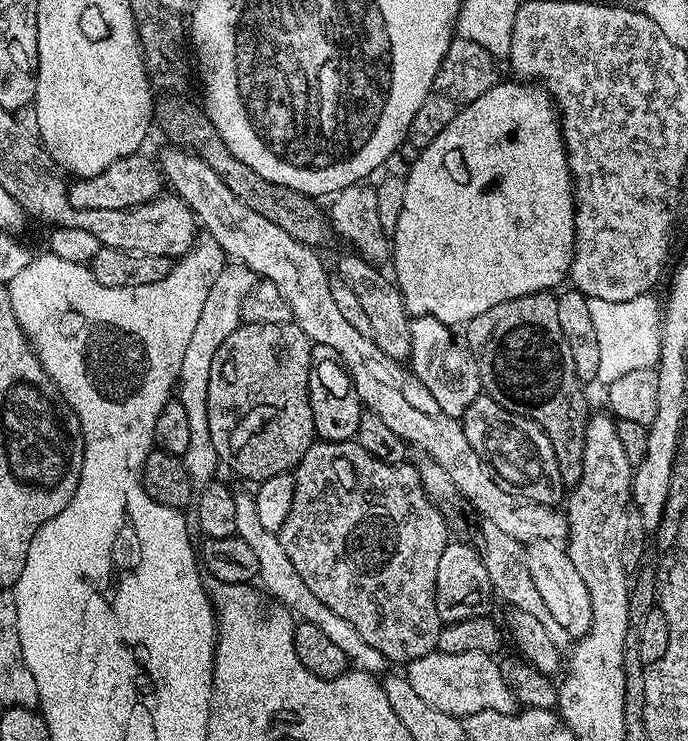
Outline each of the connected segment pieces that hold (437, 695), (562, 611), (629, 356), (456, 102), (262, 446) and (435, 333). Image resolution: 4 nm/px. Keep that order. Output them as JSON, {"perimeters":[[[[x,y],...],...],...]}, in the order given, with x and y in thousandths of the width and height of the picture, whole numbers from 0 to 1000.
{"perimeters":[[[[631,879],[606,891],[594,891],[590,911],[602,937],[625,953],[656,966],[682,966],[690,961],[750,961],[753,946],[744,928],[733,919],[727,897],[715,885],[683,883],[648,883]]],[[[775,731],[766,735],[763,745],[778,795],[791,815],[789,825],[797,825],[795,835],[810,849],[814,846],[817,852],[827,853],[831,861],[850,858],[860,838],[858,796],[852,796],[852,785],[846,785],[840,769],[834,769],[834,758],[828,758],[824,738],[814,731]]],[[[943,397],[940,399],[929,399],[927,402],[916,402],[916,408],[879,408],[876,402],[855,402],[855,412],[858,413],[858,429],[863,433],[863,451],[869,456],[869,505],[866,513],[874,520],[882,521],[898,516],[898,510],[906,510],[910,505],[917,505],[922,499],[939,499],[940,497],[952,497],[956,487],[959,487],[959,433],[962,430],[962,410],[956,404],[952,405],[952,398]]],[[[658,51],[648,67],[648,78],[642,78],[642,89],[625,116],[625,127],[619,127],[619,138],[608,143],[608,154],[602,154],[602,165],[596,165],[592,190],[609,201],[619,198],[689,132],[701,132],[706,121],[724,112],[721,103],[722,77],[712,73],[712,67],[695,62],[695,57]]],[[[429,435],[416,437],[350,436],[349,441],[340,445],[340,451],[334,451],[334,456],[328,456],[323,467],[317,467],[317,478],[311,478],[311,489],[305,489],[305,526],[299,526],[299,564],[305,575],[305,596],[311,596],[315,622],[321,628],[331,626],[333,634],[344,637],[352,646],[376,650],[387,645],[398,645],[398,640],[424,637],[433,629],[439,613],[445,613],[445,607],[451,607],[451,602],[461,592],[456,580],[456,559],[451,553],[451,532],[448,530],[448,506],[453,498],[453,467],[455,463],[448,452]]],[[[608,426],[593,433],[596,445],[596,472],[593,486],[603,507],[631,532],[631,543],[648,553],[648,559],[669,564],[676,553],[701,532],[698,501],[692,486],[673,463],[663,460],[656,441],[629,426]]]]}

